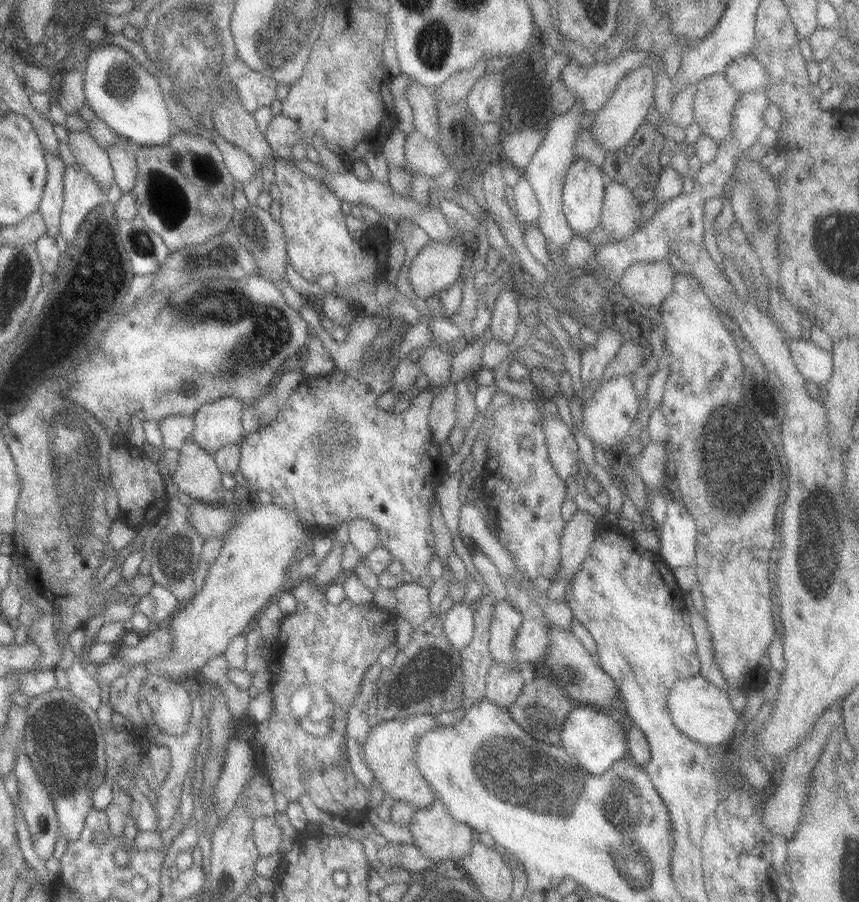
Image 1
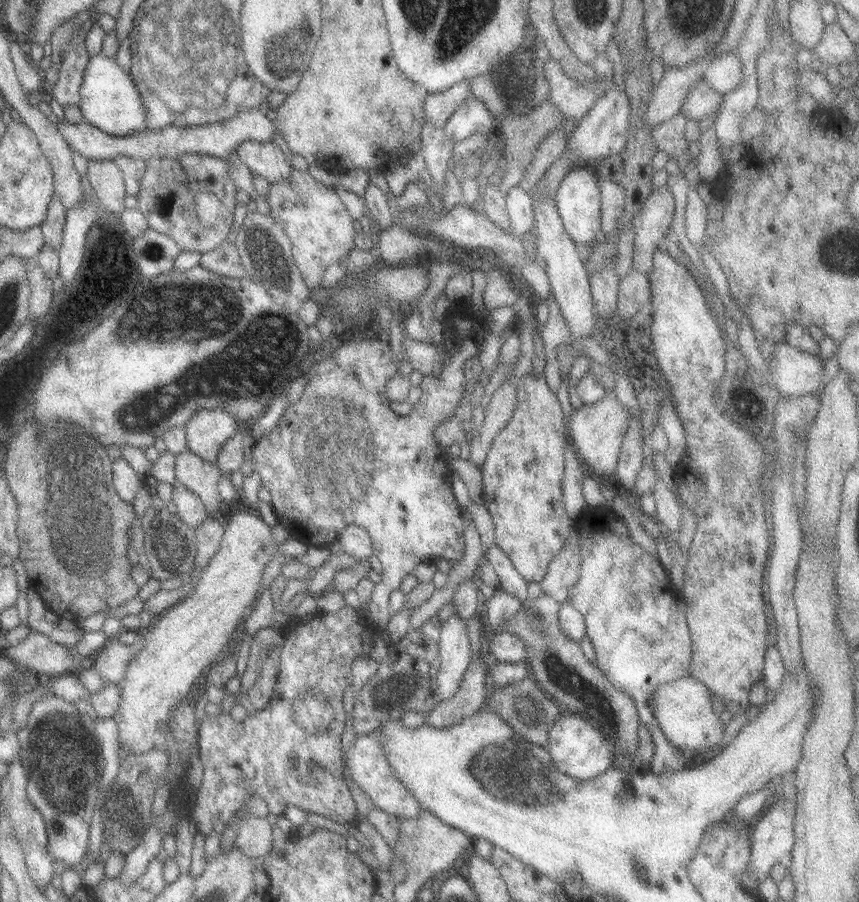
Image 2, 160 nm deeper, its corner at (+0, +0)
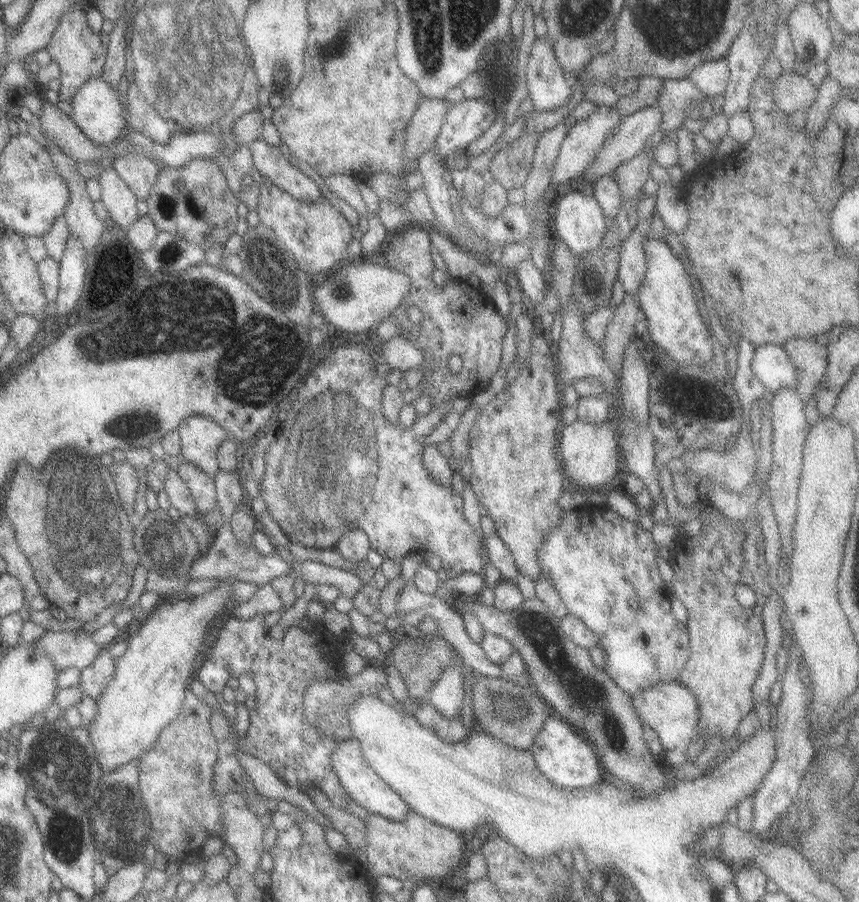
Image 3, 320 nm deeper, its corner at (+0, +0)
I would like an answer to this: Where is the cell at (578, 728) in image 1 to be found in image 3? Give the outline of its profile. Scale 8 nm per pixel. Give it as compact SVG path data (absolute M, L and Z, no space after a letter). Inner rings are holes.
M554 715L548 716L541 725L541 730L535 735L534 742L528 746L535 768L555 786L563 790L587 789L604 776L600 764L589 742L562 719Z

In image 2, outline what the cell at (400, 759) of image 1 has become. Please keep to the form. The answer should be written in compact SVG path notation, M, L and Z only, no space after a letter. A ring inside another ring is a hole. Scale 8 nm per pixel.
M378 729L369 734L354 736L353 744L345 752L347 776L365 796L369 799L369 805L373 809L392 814L397 818L413 818L419 812L417 801L407 793L405 786L391 772L379 742L380 732Z

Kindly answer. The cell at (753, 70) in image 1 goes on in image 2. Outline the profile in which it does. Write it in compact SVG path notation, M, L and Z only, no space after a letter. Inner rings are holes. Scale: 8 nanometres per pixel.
M727 52L717 56L715 60L711 60L711 64L702 70L701 80L707 83L707 87L711 91L723 96L739 84L742 69L743 66L739 63L737 55L733 52Z

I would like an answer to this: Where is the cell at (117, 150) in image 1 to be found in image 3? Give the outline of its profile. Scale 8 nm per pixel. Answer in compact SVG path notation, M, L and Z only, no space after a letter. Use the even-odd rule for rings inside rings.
M131 151L114 158L112 170L117 177L126 185L126 188L133 193L137 200L144 201L150 193L150 188L155 185L159 166L145 158L144 154L137 151Z

